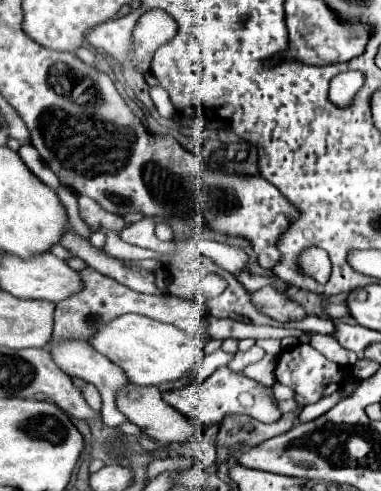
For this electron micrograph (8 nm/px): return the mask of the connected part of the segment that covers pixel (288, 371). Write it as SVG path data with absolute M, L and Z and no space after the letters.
M303 344L303 346L295 346L291 350L285 350L281 354L277 370L275 370L275 376L277 376L277 380L281 384L293 388L297 392L297 402L305 406L305 404L317 402L323 396L329 396L329 394L337 392L341 388L341 384L343 384L345 370L339 364L327 360L323 354L319 354L309 344Z

